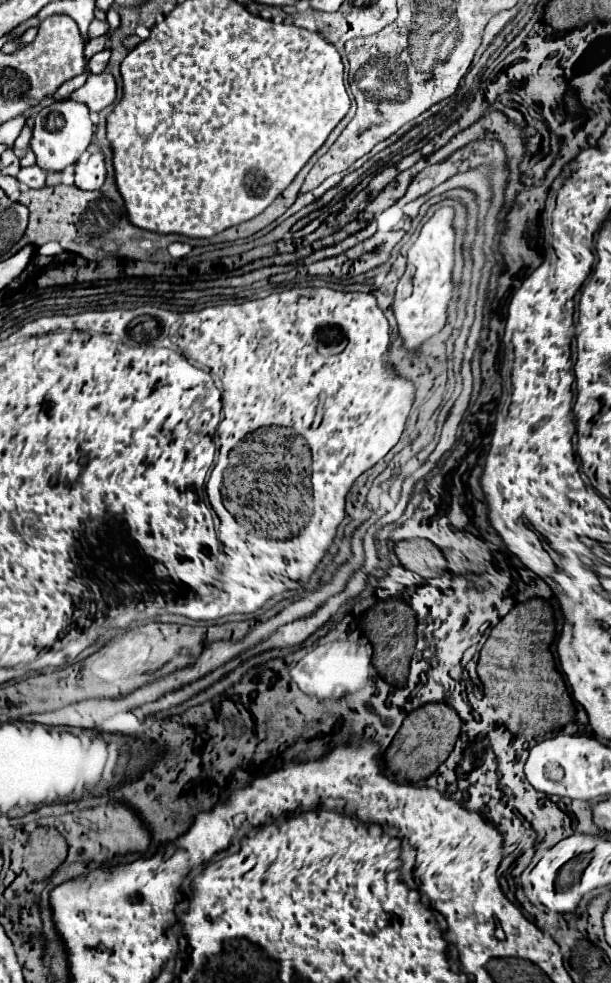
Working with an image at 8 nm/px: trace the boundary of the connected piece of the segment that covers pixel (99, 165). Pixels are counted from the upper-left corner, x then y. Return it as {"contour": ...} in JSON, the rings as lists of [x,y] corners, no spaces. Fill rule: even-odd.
{"contour":[[[92,153],[84,161],[76,163],[76,179],[74,183],[80,189],[94,191],[100,189],[106,181],[106,157],[104,153]]]}

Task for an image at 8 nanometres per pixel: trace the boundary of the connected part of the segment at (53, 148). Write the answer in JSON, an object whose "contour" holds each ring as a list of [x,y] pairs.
{"contour":[[[72,99],[54,101],[48,107],[40,109],[40,113],[36,115],[30,149],[36,153],[36,165],[40,165],[42,169],[64,171],[68,165],[76,163],[78,157],[88,149],[92,135],[94,135],[94,123],[90,119],[88,105]]]}

